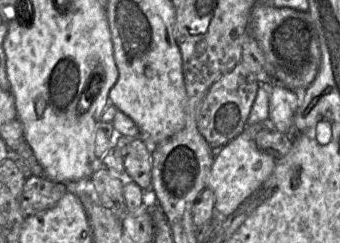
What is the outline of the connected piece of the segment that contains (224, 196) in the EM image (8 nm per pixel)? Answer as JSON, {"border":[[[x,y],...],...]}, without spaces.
{"border":[[[269,122],[246,125],[244,130],[228,144],[216,150],[207,181],[215,195],[214,219],[229,218],[237,211],[269,178],[276,166],[276,158],[258,148],[256,134]]]}

